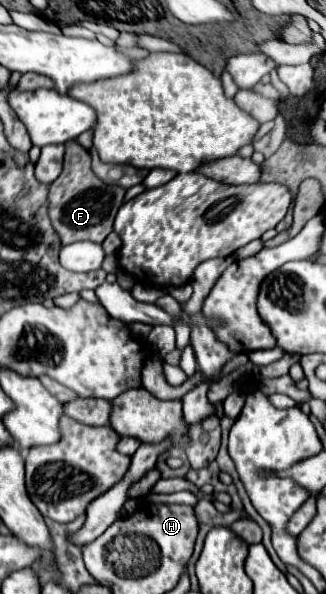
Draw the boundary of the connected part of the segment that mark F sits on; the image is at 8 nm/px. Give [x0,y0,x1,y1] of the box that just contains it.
[49,141,125,245]

